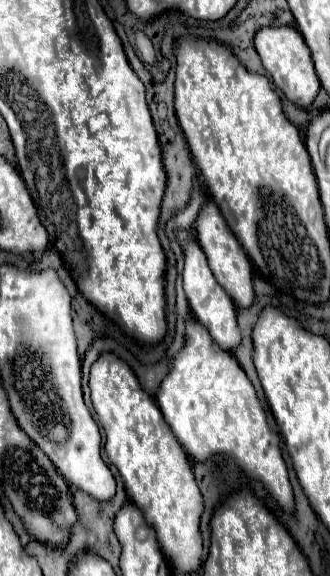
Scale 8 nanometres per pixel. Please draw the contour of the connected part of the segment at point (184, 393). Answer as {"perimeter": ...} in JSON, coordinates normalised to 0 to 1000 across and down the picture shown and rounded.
{"perimeter":[[[585,550],[567,557],[561,602],[536,613],[518,644],[488,661],[476,703],[573,793],[615,804],[652,786],[688,786],[742,825],[797,839],[858,887],[894,887],[870,811],[845,780],[845,755],[809,738],[773,672],[718,623],[652,599],[627,571]]]}

